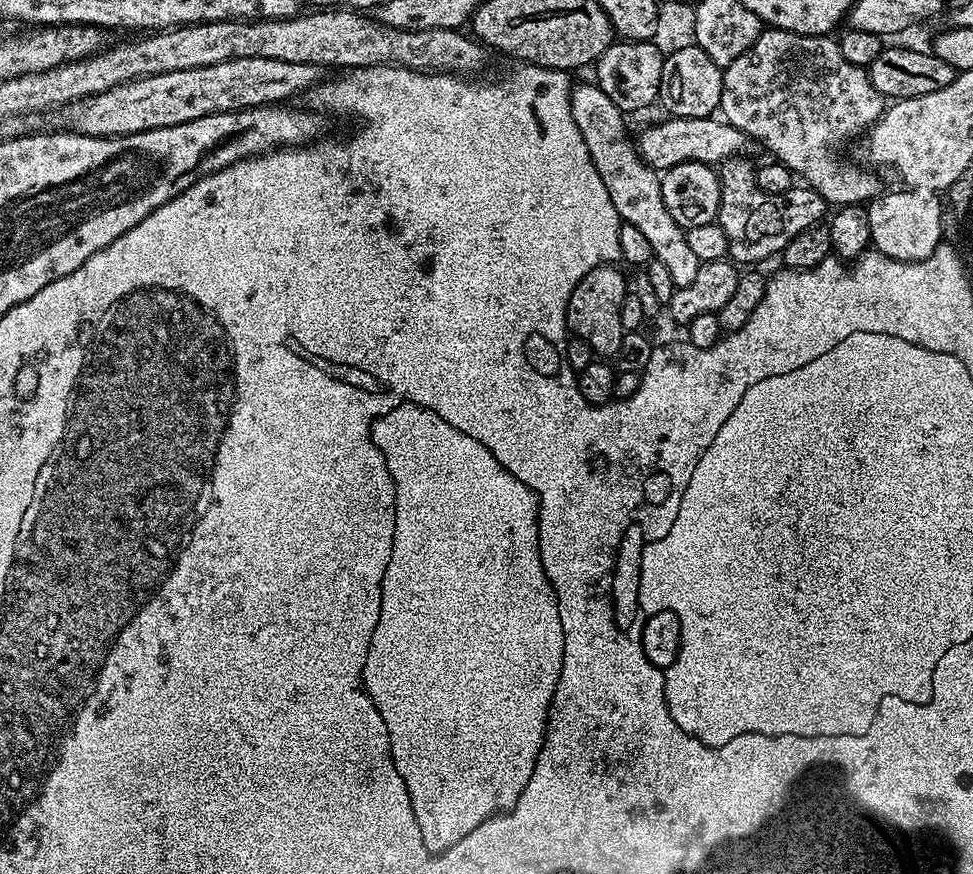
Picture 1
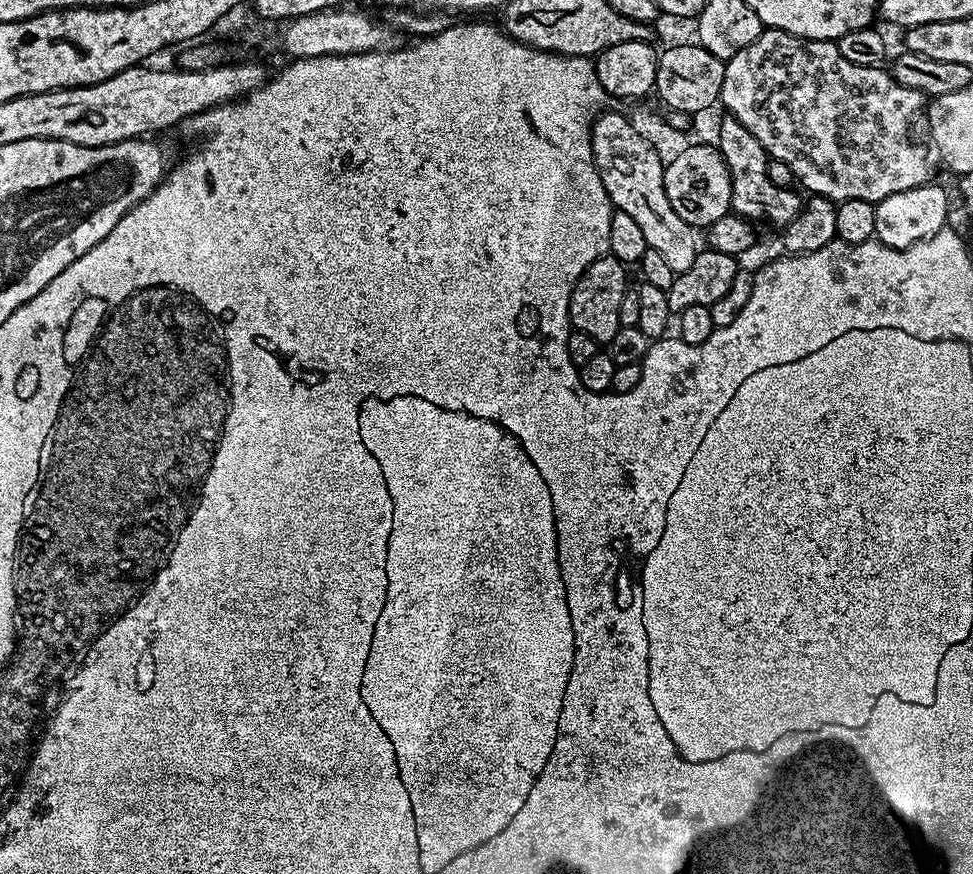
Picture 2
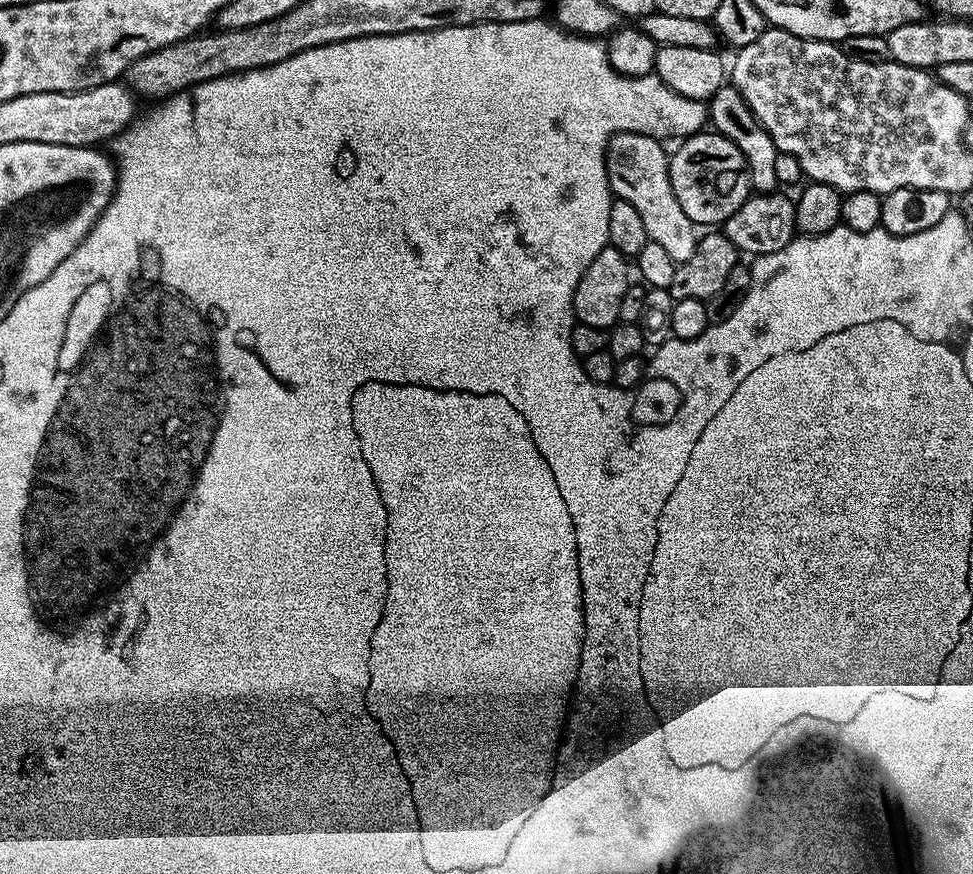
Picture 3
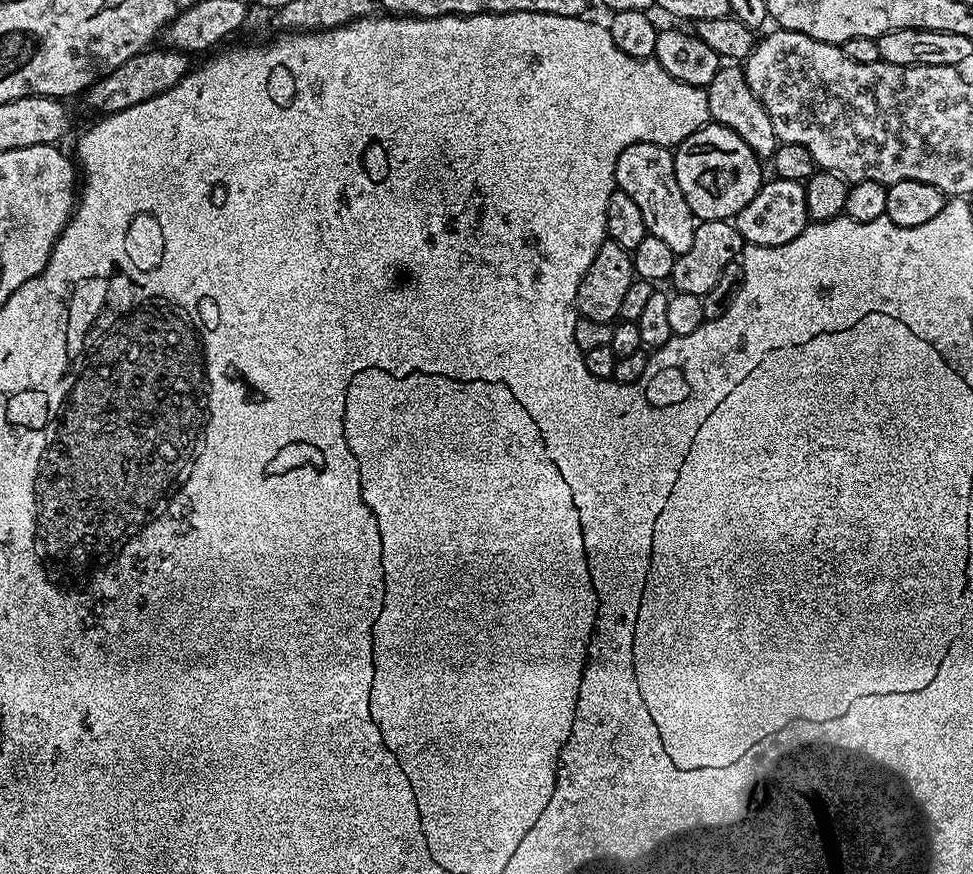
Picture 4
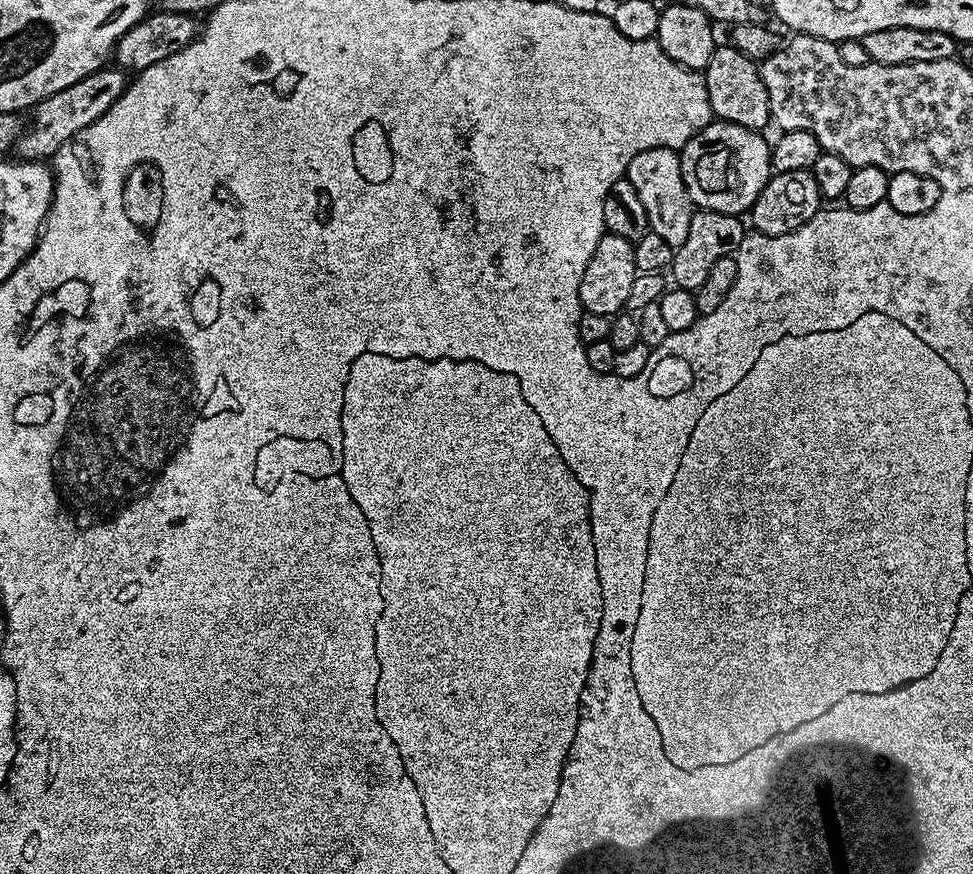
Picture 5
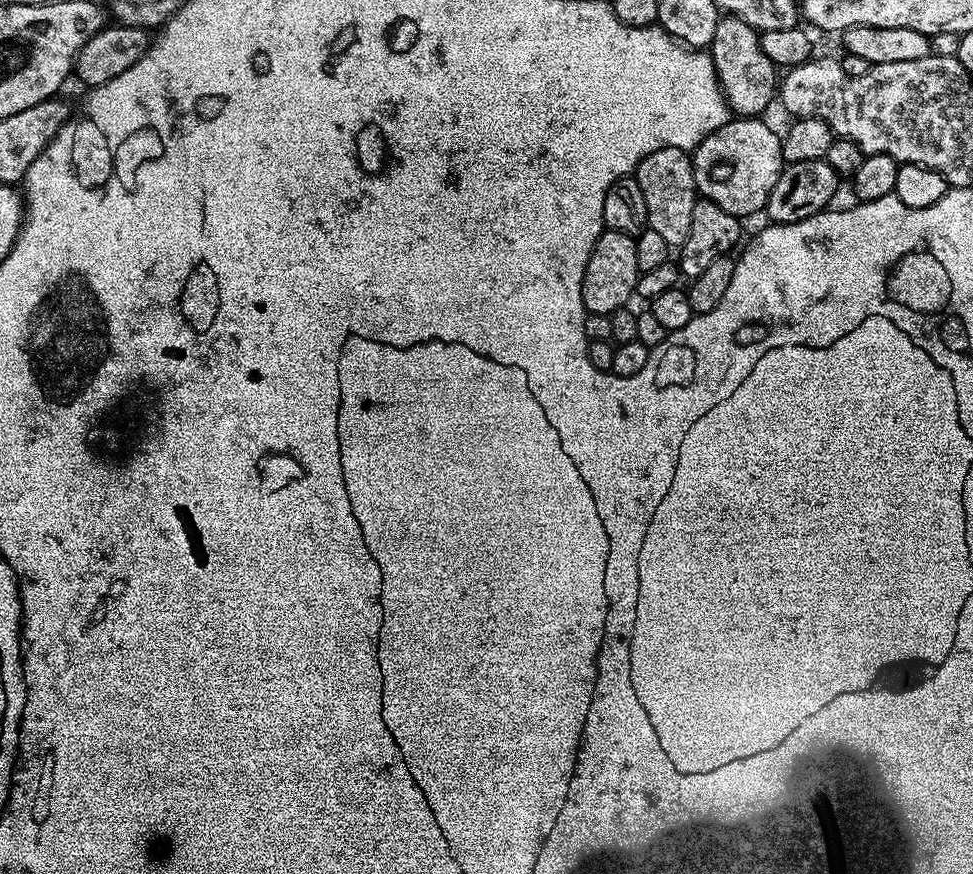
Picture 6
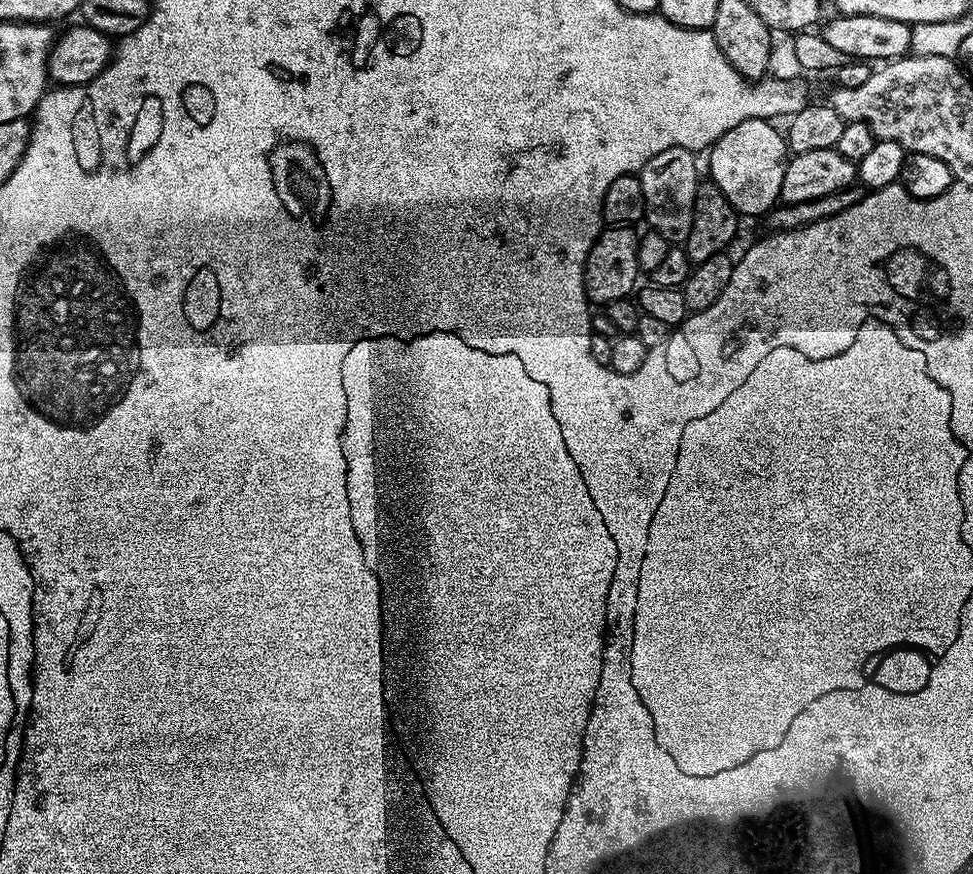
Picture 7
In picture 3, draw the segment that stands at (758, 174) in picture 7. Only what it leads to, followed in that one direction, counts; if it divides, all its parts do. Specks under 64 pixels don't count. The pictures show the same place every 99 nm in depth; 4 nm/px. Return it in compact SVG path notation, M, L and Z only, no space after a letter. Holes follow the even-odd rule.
M701 130L695 136L689 136L679 141L680 149L675 153L671 153L668 161L668 173L670 174L670 186L674 186L674 198L678 198L678 203L682 206L682 210L686 210L686 218L690 218L697 226L720 226L723 225L726 218L730 218L730 214L734 214L734 210L738 210L738 206L742 206L742 202L746 202L750 195L750 185L748 182L748 167L746 166L746 158L742 154L742 150L738 150L738 146L734 146L734 142L730 142L730 138L726 138L721 132L715 130Z

